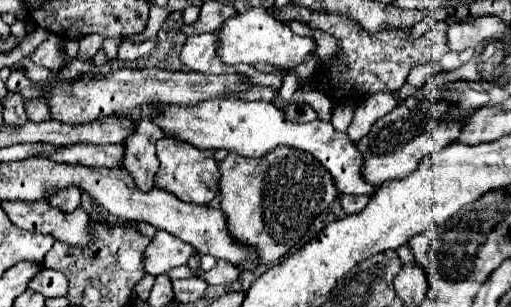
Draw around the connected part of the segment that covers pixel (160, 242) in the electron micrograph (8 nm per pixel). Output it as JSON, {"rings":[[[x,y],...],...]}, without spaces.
{"rings":[[[157,230],[155,238],[151,240],[151,244],[143,252],[145,272],[153,274],[153,276],[165,274],[175,266],[187,264],[189,256],[193,252],[195,252],[193,246],[177,240],[175,236],[171,236],[165,230]]]}

